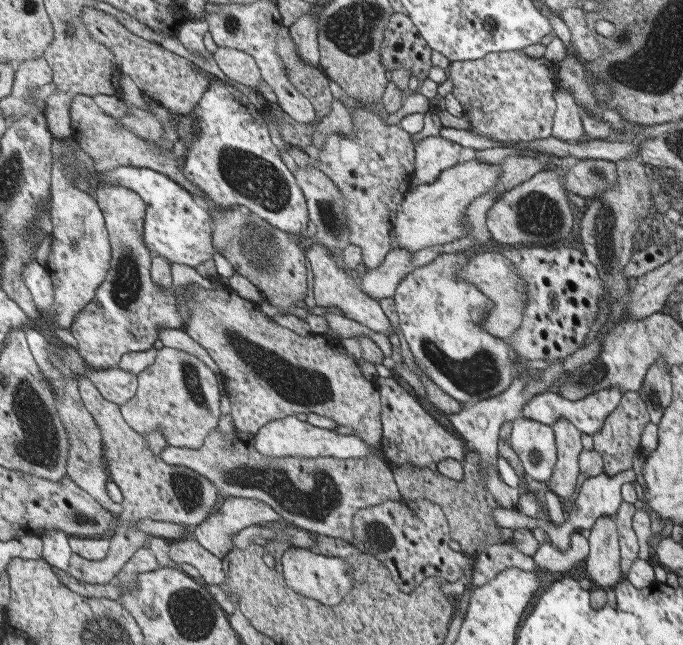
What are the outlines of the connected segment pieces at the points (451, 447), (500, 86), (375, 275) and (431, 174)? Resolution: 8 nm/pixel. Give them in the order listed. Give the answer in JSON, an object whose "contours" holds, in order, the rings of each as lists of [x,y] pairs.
{"contours":[[[[379,377],[376,386],[379,387],[383,404],[383,440],[380,444],[393,464],[410,463],[429,468],[431,462],[437,463],[446,458],[462,461],[465,458],[467,451],[462,441],[446,431],[396,380]]],[[[522,51],[490,53],[478,60],[454,61],[449,65],[450,80],[453,82],[451,92],[462,105],[463,114],[468,117],[471,129],[498,143],[530,143],[540,139],[551,138],[554,133],[553,118],[557,109],[554,94],[554,68],[552,61],[545,57],[534,58]]],[[[397,247],[391,250],[386,260],[378,268],[361,268],[360,283],[362,290],[373,299],[390,298],[395,295],[400,281],[417,266],[412,263],[412,253]]],[[[429,137],[416,144],[416,180],[430,184],[443,170],[458,165],[460,144],[441,137]]]]}

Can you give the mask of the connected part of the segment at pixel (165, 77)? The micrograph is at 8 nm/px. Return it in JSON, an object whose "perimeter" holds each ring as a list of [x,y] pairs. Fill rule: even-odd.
{"perimeter":[[[86,7],[82,19],[91,35],[103,45],[108,45],[123,65],[124,73],[138,84],[145,97],[156,101],[173,113],[188,116],[202,98],[210,84],[211,75],[185,57],[176,55],[157,42],[138,36],[120,20],[107,12]]]}

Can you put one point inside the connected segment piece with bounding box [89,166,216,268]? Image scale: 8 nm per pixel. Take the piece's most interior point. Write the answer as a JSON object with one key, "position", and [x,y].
{"position":[179,227]}

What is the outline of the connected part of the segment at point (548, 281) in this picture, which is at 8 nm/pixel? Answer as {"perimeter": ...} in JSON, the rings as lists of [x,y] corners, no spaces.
{"perimeter":[[[502,245],[500,253],[512,261],[528,288],[523,324],[510,339],[508,346],[523,361],[555,361],[571,357],[586,342],[592,318],[596,316],[600,296],[606,296],[606,281],[595,263],[586,260],[580,250],[560,245]]]}

